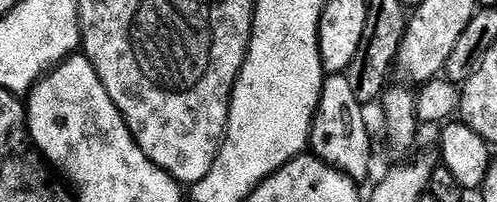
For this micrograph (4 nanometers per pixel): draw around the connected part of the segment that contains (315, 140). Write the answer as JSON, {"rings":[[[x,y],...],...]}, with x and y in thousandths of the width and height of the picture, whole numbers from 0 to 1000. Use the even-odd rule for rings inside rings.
{"rings":[[[680,351],[658,366],[622,663],[622,713],[632,767],[690,837],[716,896],[728,896],[738,866],[748,787],[748,698],[728,540],[730,505],[720,495],[698,366]]]}

